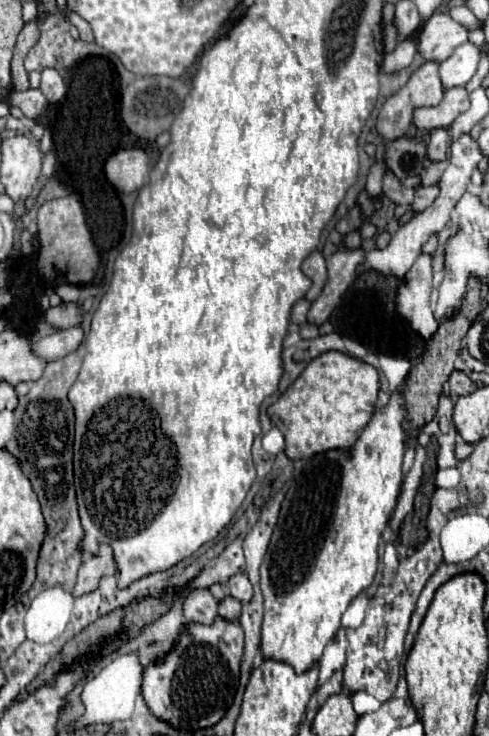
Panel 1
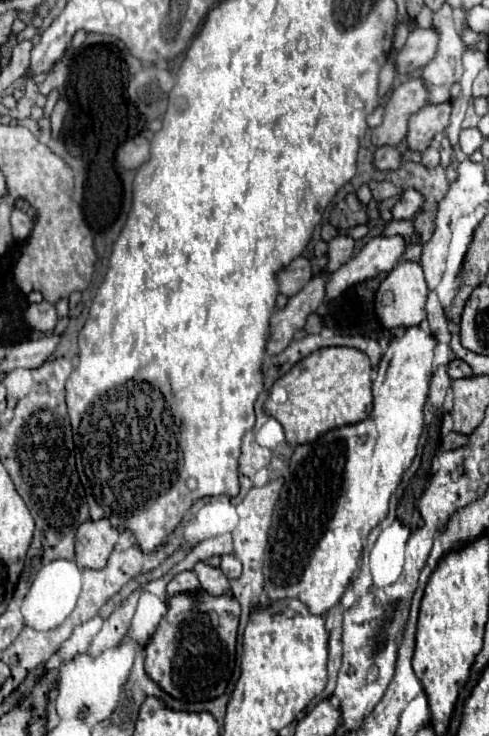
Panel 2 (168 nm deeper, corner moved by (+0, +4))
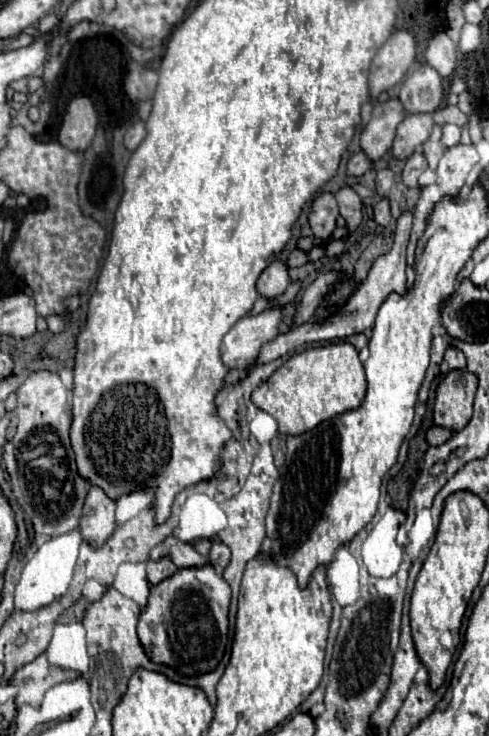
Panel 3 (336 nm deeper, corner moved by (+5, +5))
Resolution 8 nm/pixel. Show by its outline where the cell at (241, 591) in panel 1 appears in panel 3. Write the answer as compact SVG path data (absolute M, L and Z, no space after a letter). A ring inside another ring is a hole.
M214 542L212 550L210 550L210 562L212 564L220 564L222 568L226 568L230 564L230 550L226 544L222 542Z

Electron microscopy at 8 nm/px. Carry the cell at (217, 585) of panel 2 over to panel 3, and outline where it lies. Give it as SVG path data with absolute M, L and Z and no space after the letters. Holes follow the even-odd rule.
M168 536L166 546L170 548L170 558L178 568L200 568L204 564L208 564L208 556L202 556L194 550L194 546L190 544L182 544L178 540L174 540L174 536Z

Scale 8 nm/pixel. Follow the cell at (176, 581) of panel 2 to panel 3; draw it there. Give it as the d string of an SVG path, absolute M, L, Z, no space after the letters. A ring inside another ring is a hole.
M164 558L164 560L160 560L160 562L148 562L148 564L150 564L150 576L148 576L148 580L150 580L152 586L160 584L162 580L166 580L166 578L170 578L172 574L178 572L176 564L174 564L170 558Z

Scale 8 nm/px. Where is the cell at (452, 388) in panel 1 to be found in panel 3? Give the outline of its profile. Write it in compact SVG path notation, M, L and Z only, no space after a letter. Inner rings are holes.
M448 348L444 360L448 362L450 370L466 370L466 358L462 356L462 352L458 352L458 348Z

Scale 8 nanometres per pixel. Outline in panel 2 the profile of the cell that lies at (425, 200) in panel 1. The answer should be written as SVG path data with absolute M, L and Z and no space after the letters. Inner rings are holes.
M405 189L401 193L401 199L391 209L393 219L397 219L397 221L399 219L411 219L419 211L421 205L423 205L423 195L417 193L415 189Z

